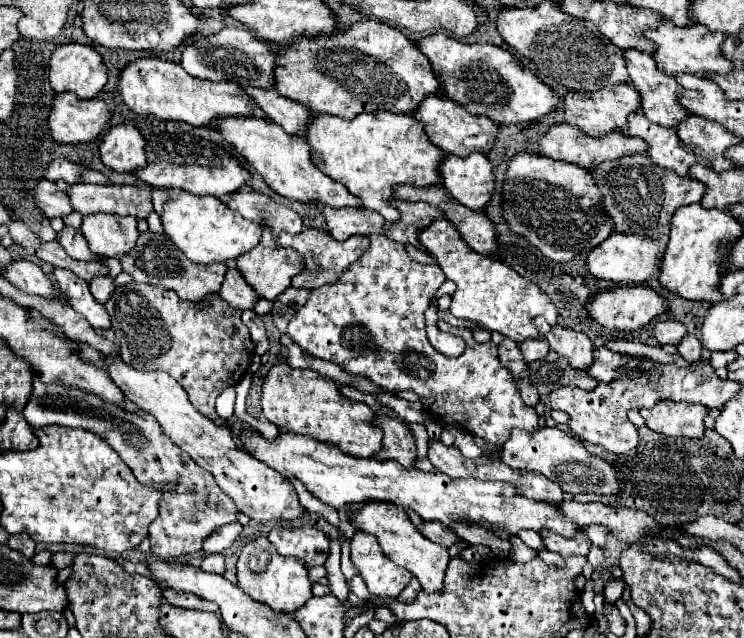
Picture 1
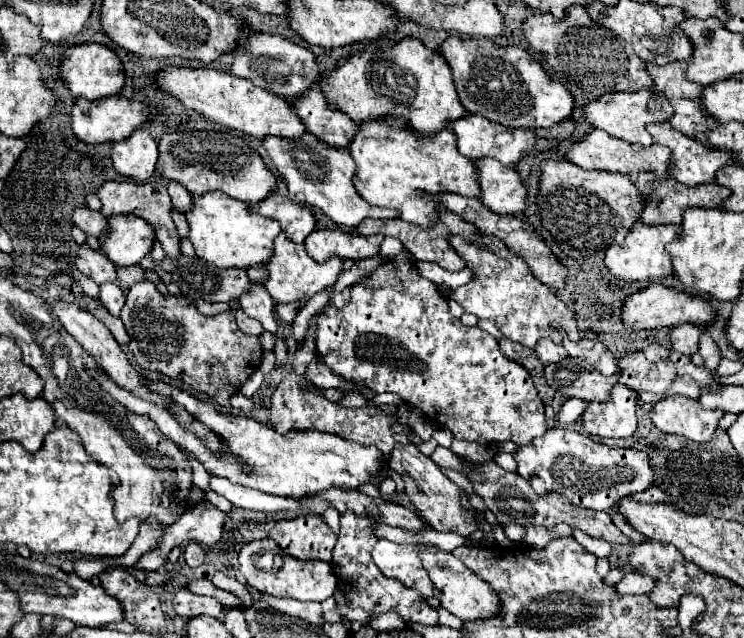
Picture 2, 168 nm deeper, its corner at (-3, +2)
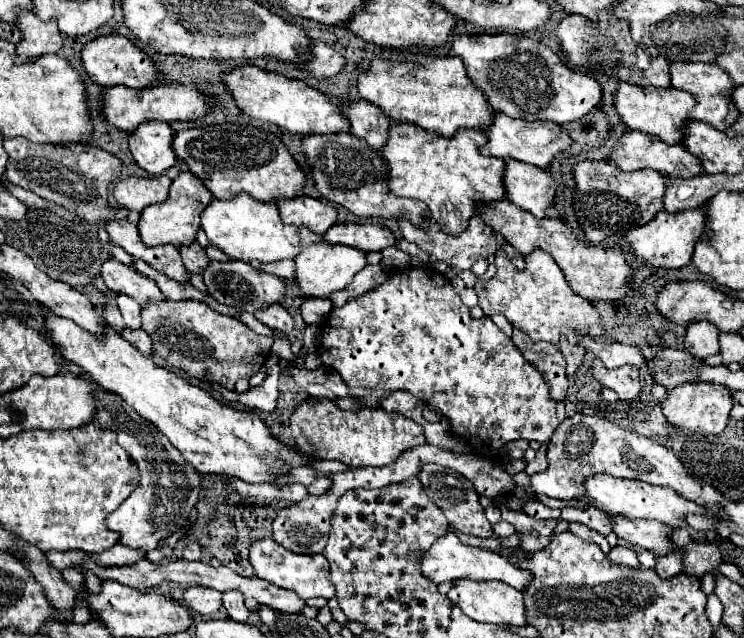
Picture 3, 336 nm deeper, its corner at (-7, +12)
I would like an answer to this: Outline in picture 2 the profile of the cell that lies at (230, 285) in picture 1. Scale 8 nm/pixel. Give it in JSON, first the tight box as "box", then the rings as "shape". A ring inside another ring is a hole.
{"box":[239,284,277,334],"shape":[[[251,284],[251,292],[243,294],[239,304],[245,310],[245,314],[259,320],[267,332],[277,334],[277,320],[275,320],[275,312],[273,312],[273,300],[263,286]]]}

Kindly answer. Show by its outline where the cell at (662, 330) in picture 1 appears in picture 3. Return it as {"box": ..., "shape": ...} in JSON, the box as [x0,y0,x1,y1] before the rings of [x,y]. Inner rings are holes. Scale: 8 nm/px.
{"box":[685,320,719,358],"shape":[[[707,320],[691,322],[685,328],[685,348],[687,348],[687,352],[691,352],[693,356],[699,356],[699,358],[705,358],[709,354],[717,354],[719,352],[717,334],[719,334],[719,330]]]}

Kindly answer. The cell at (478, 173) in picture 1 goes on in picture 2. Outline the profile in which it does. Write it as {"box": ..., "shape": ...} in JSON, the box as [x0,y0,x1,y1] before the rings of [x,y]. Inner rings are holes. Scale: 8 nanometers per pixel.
{"box":[479,158,527,214],"shape":[[[495,158],[479,160],[481,202],[497,214],[523,214],[527,204],[527,188],[513,166],[505,166]]]}

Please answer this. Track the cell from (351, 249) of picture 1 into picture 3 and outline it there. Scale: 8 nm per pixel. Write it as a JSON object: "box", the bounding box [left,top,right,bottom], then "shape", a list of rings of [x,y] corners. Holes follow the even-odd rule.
{"box":[323,222,395,252],"shape":[[[345,222],[345,224],[333,224],[323,234],[323,240],[327,244],[347,244],[363,252],[379,252],[395,244],[395,234],[389,228],[377,224]]]}

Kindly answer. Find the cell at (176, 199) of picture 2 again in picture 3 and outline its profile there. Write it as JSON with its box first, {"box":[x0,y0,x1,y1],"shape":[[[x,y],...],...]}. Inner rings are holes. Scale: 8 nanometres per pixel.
{"box":[137,170,213,246],"shape":[[[181,170],[179,174],[185,174],[185,176],[173,178],[167,202],[147,206],[141,212],[137,228],[139,228],[141,242],[147,246],[159,246],[159,244],[181,246],[181,244],[189,244],[195,240],[195,232],[199,228],[199,214],[211,202],[213,196],[203,188],[203,182],[195,174],[191,174],[189,170]]]}

